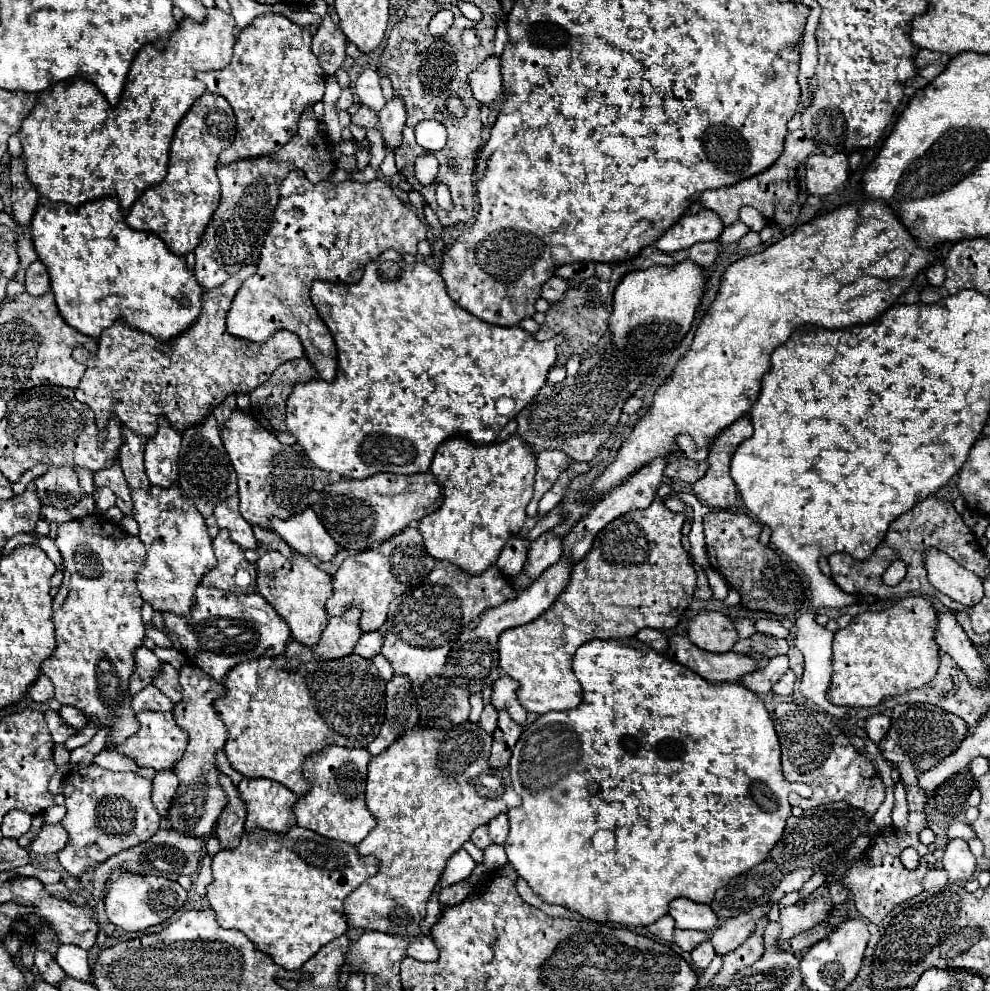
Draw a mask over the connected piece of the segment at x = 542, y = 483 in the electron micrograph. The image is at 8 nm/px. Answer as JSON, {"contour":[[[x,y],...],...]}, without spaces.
{"contour":[[[545,450],[537,456],[537,482],[535,482],[535,496],[527,505],[526,513],[530,517],[537,515],[541,496],[555,484],[561,470],[567,466],[569,456],[561,454],[561,450]]]}

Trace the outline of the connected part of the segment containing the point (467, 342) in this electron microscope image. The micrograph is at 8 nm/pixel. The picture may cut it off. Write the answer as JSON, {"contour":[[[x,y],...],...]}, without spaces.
{"contour":[[[393,250],[385,252],[377,260],[369,262],[365,266],[361,282],[357,282],[357,284],[333,284],[327,280],[313,280],[311,300],[313,300],[319,316],[323,318],[323,322],[327,324],[327,328],[333,334],[333,340],[339,350],[339,368],[337,368],[337,376],[333,382],[325,382],[325,380],[317,380],[317,378],[309,380],[309,382],[297,382],[297,386],[293,388],[293,394],[289,394],[285,422],[287,422],[287,430],[297,438],[297,444],[305,450],[305,456],[317,468],[327,470],[327,472],[337,472],[343,478],[369,478],[379,472],[393,472],[393,474],[427,472],[437,446],[443,440],[447,440],[451,436],[459,436],[459,434],[475,444],[494,442],[504,426],[537,396],[541,386],[545,386],[547,372],[555,364],[555,356],[557,356],[555,348],[561,342],[561,336],[553,336],[551,340],[537,342],[529,332],[525,332],[519,326],[505,328],[505,326],[487,324],[487,322],[479,320],[477,316],[469,314],[457,302],[453,302],[449,298],[449,294],[445,290],[445,282],[433,266],[427,266],[421,262],[407,264],[401,258],[401,254],[397,254]]]}

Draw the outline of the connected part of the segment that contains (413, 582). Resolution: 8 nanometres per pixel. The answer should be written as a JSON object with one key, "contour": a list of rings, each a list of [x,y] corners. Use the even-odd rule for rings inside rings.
{"contour":[[[407,528],[395,534],[391,540],[377,548],[347,556],[333,574],[333,596],[327,600],[327,612],[341,616],[347,608],[357,606],[363,610],[363,632],[379,630],[387,620],[387,608],[399,594],[417,588],[435,566],[435,558],[429,558],[423,538],[417,528]]]}

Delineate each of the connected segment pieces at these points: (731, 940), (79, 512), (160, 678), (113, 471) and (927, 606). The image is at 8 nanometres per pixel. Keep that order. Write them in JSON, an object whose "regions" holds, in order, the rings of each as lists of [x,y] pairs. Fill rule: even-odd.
{"regions":[[[[765,902],[765,904],[755,906],[753,910],[749,910],[745,914],[739,914],[739,916],[723,922],[711,934],[711,942],[715,946],[715,952],[727,954],[727,952],[735,950],[737,946],[741,946],[745,942],[745,938],[749,938],[749,932],[753,932],[753,926],[757,926],[757,922],[763,916],[767,916],[769,910],[771,910],[771,902]]],[[[85,494],[80,499],[79,503],[70,506],[67,511],[75,518],[93,514],[95,509],[94,500],[91,494]]],[[[167,662],[159,664],[159,668],[153,676],[153,686],[157,686],[165,696],[169,696],[171,702],[179,702],[183,698],[181,686],[179,686],[179,670],[175,670]]],[[[119,460],[115,462],[115,466],[111,468],[105,468],[105,470],[99,470],[95,474],[95,484],[101,484],[101,486],[107,486],[115,492],[117,496],[117,508],[125,514],[125,516],[131,516],[129,514],[129,508],[131,508],[131,496],[129,496],[129,486],[123,478],[123,470],[119,466]]],[[[907,596],[891,608],[857,614],[851,620],[851,624],[835,632],[833,638],[833,674],[831,674],[831,686],[827,690],[829,702],[849,708],[853,706],[867,708],[867,706],[877,706],[881,700],[889,696],[899,696],[927,684],[935,676],[939,666],[939,648],[933,640],[935,618],[937,612],[933,604],[923,596]]]]}

